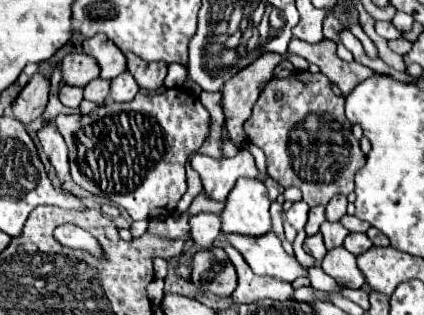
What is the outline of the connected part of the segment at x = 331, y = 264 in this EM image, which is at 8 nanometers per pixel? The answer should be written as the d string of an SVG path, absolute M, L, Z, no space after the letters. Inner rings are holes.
M336 247L326 253L322 259L322 269L338 281L338 285L360 289L364 283L364 275L356 267L356 257L350 255L344 247Z

